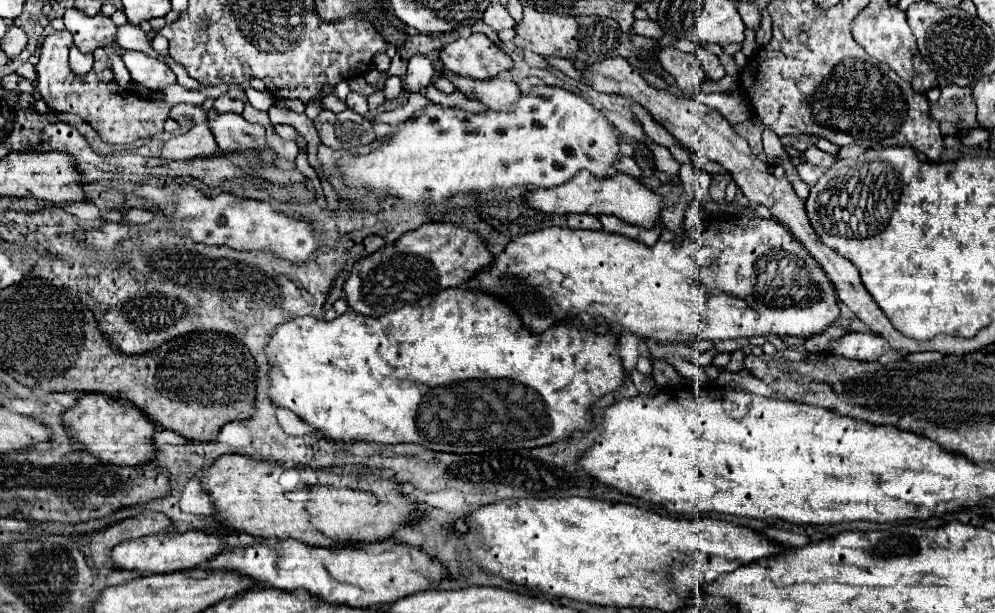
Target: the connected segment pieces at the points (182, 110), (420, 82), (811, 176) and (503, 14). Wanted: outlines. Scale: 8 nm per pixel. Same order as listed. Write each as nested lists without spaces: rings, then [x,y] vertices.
[[[175,104],[169,110],[169,118],[179,122],[181,126],[193,126],[193,124],[207,124],[207,112],[203,106],[193,104]]]
[[[413,56],[409,60],[407,74],[403,78],[403,90],[407,92],[421,92],[429,86],[433,76],[433,60],[429,56]]]
[[[801,162],[795,166],[795,172],[799,174],[799,178],[805,182],[805,184],[815,184],[819,176],[825,174],[825,166],[815,166],[811,162]]]
[[[495,2],[487,8],[487,12],[483,14],[483,22],[489,24],[491,28],[495,28],[497,32],[503,30],[503,28],[513,28],[515,26],[515,20],[509,16],[509,12],[499,2]]]

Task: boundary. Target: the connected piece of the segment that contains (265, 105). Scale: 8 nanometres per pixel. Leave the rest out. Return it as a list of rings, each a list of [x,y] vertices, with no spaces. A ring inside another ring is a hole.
[[[248,82],[241,84],[240,87],[245,91],[251,105],[258,110],[268,111],[275,103],[274,97],[267,89],[261,92],[256,91]]]

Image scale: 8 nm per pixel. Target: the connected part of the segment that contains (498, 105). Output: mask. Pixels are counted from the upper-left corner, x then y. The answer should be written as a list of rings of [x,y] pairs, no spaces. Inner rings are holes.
[[[497,76],[495,80],[469,80],[469,78],[457,78],[457,88],[461,92],[473,92],[477,100],[481,100],[487,108],[495,112],[511,112],[515,108],[515,100],[519,100],[521,90],[513,80],[507,80],[505,76]]]

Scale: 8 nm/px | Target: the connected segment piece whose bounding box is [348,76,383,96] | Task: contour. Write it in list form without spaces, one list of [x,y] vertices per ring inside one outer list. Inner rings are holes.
[[[362,76],[349,78],[348,84],[351,91],[359,92],[365,96],[370,96],[374,92],[383,89],[383,84],[368,85]]]

